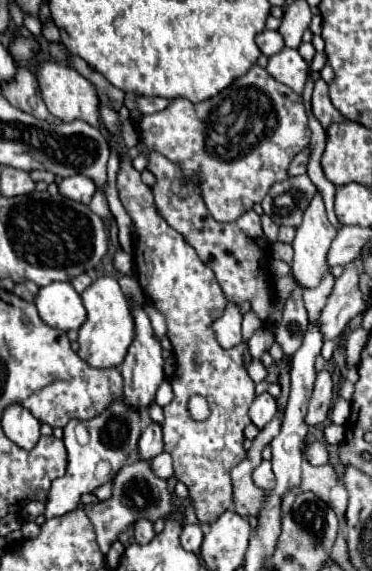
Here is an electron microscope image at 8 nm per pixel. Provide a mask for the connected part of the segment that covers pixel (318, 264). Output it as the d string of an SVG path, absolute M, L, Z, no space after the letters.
M317 194L313 198L313 202L309 204L309 208L305 210L305 216L303 216L303 222L301 226L297 228L297 236L293 240L293 250L295 250L295 256L293 256L293 270L291 274L295 276L297 284L301 288L315 288L319 286L321 278L329 272L329 266L327 266L327 252L329 252L329 246L335 238L337 230L331 226L331 222L327 220L327 214L325 214L325 206L323 206L323 198L321 194Z

